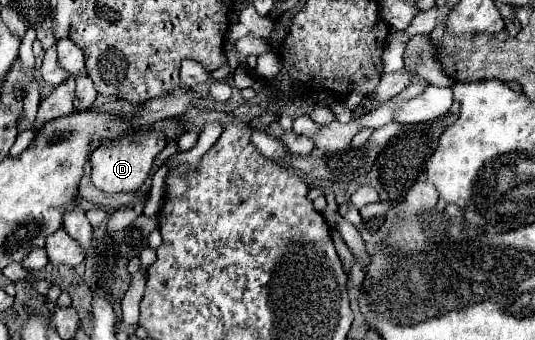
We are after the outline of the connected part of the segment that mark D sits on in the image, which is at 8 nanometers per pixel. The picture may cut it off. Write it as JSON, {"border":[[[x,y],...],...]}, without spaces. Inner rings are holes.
{"border":[[[146,129],[146,131],[136,131],[136,135],[122,139],[116,147],[106,147],[100,145],[92,155],[90,155],[90,165],[92,173],[90,179],[94,187],[98,187],[104,193],[120,193],[120,191],[138,191],[142,183],[146,181],[154,157],[166,147],[166,137],[158,129]]]}

